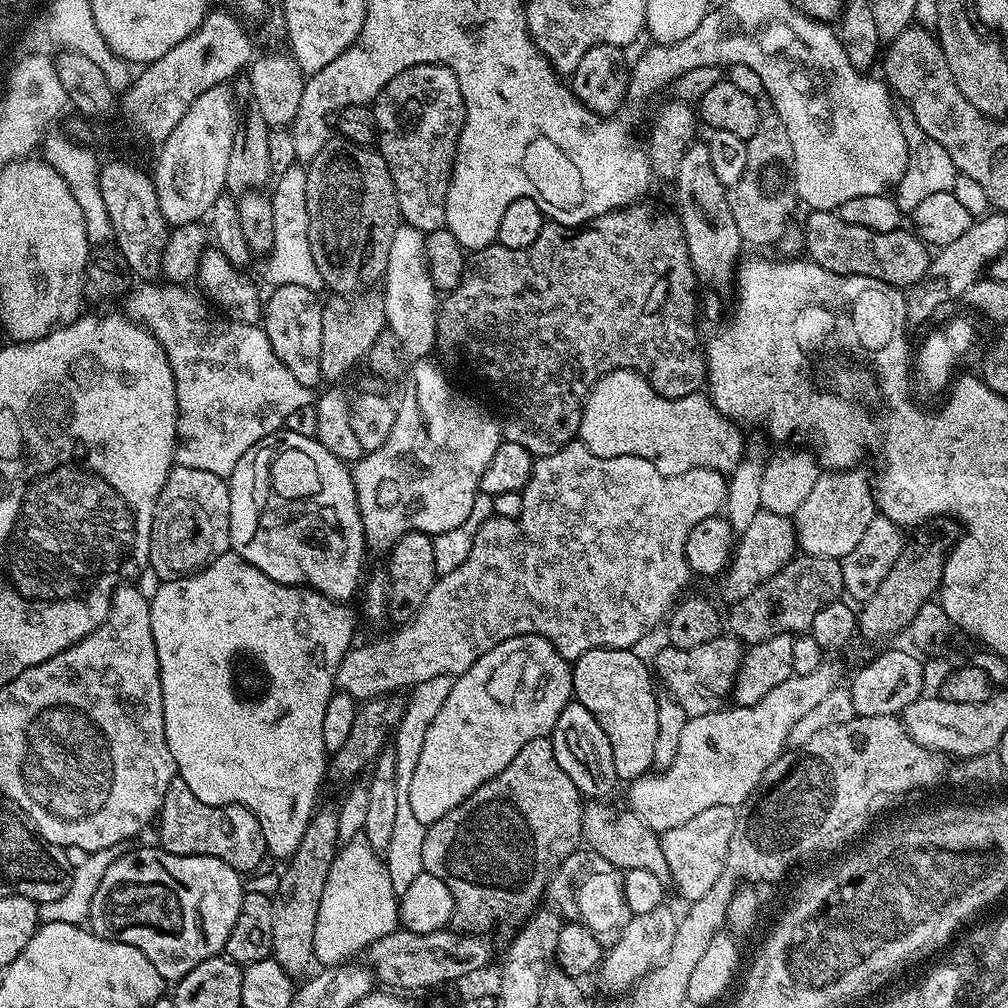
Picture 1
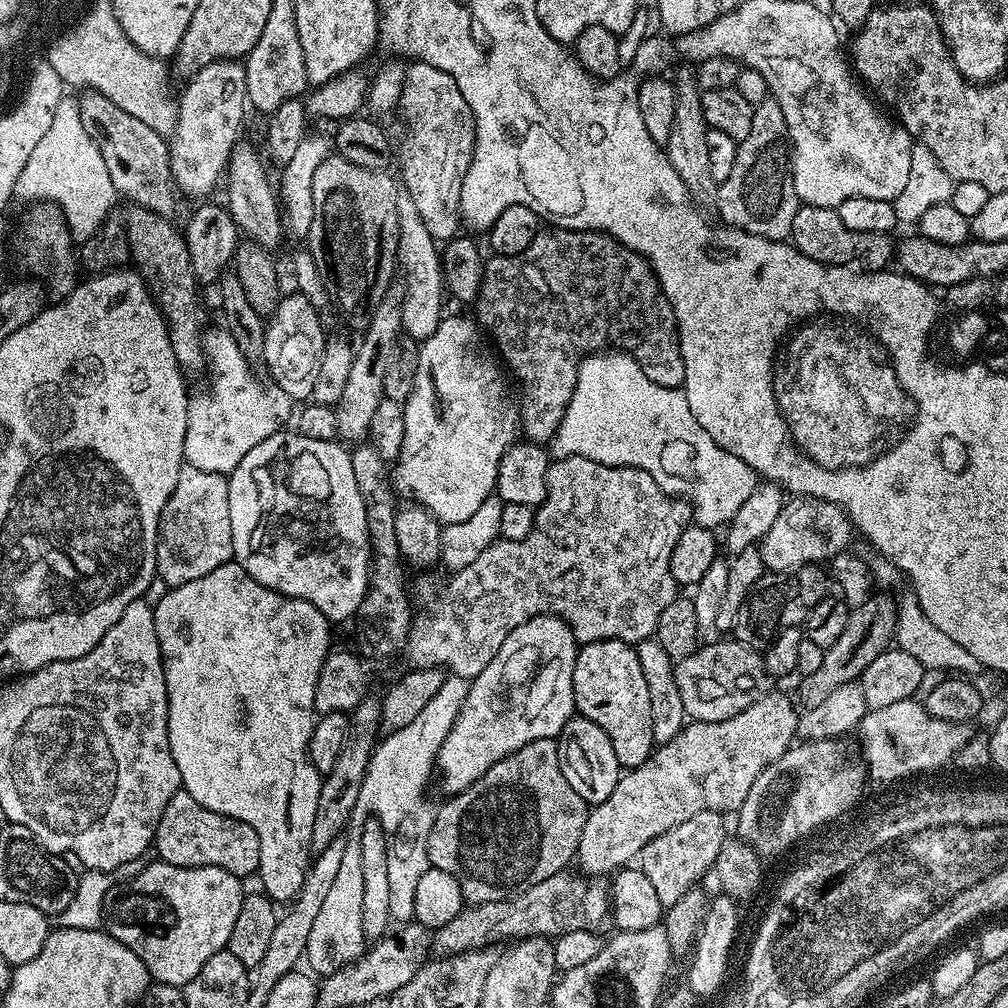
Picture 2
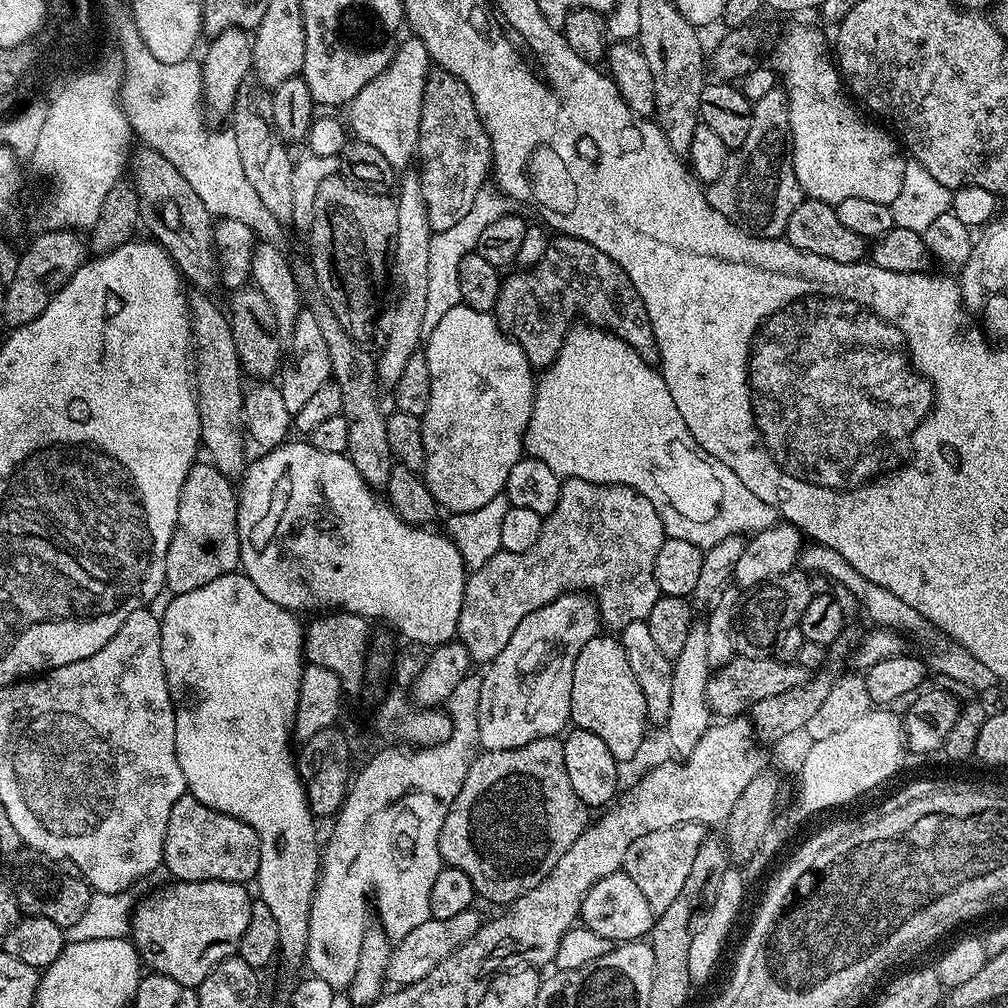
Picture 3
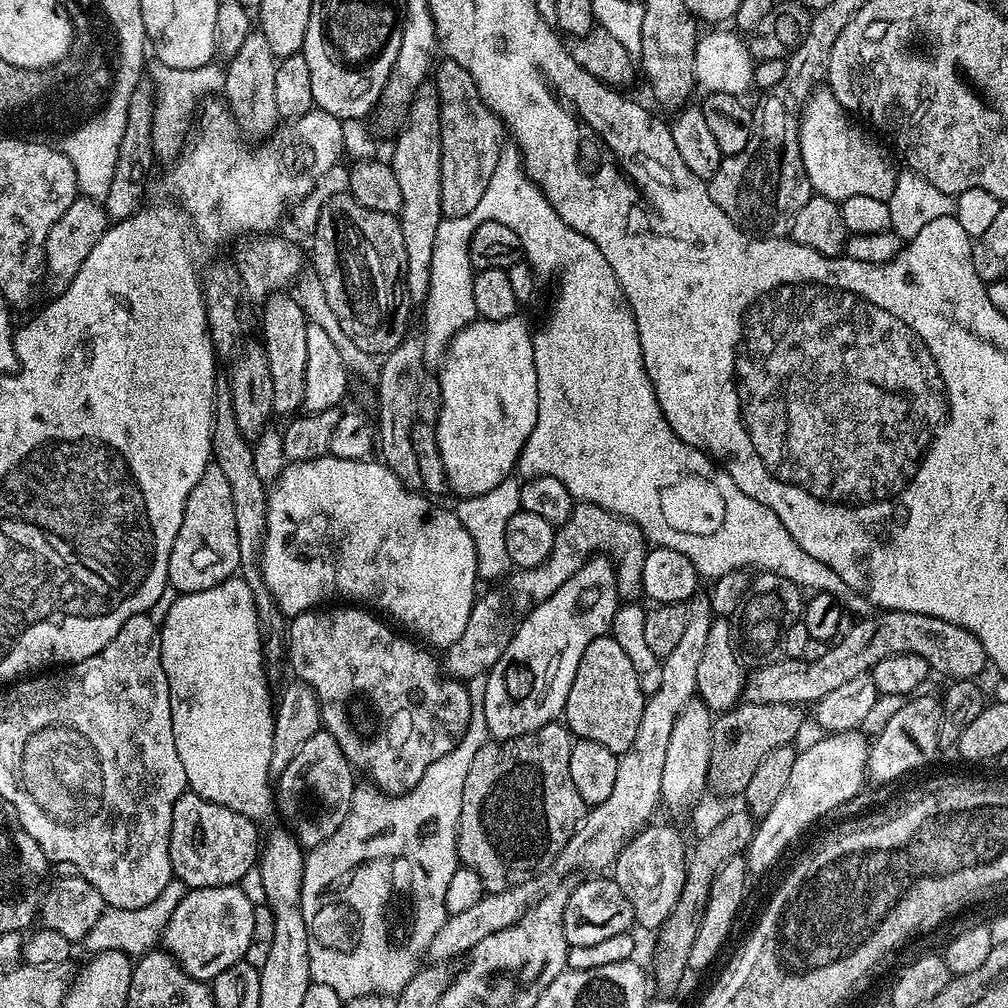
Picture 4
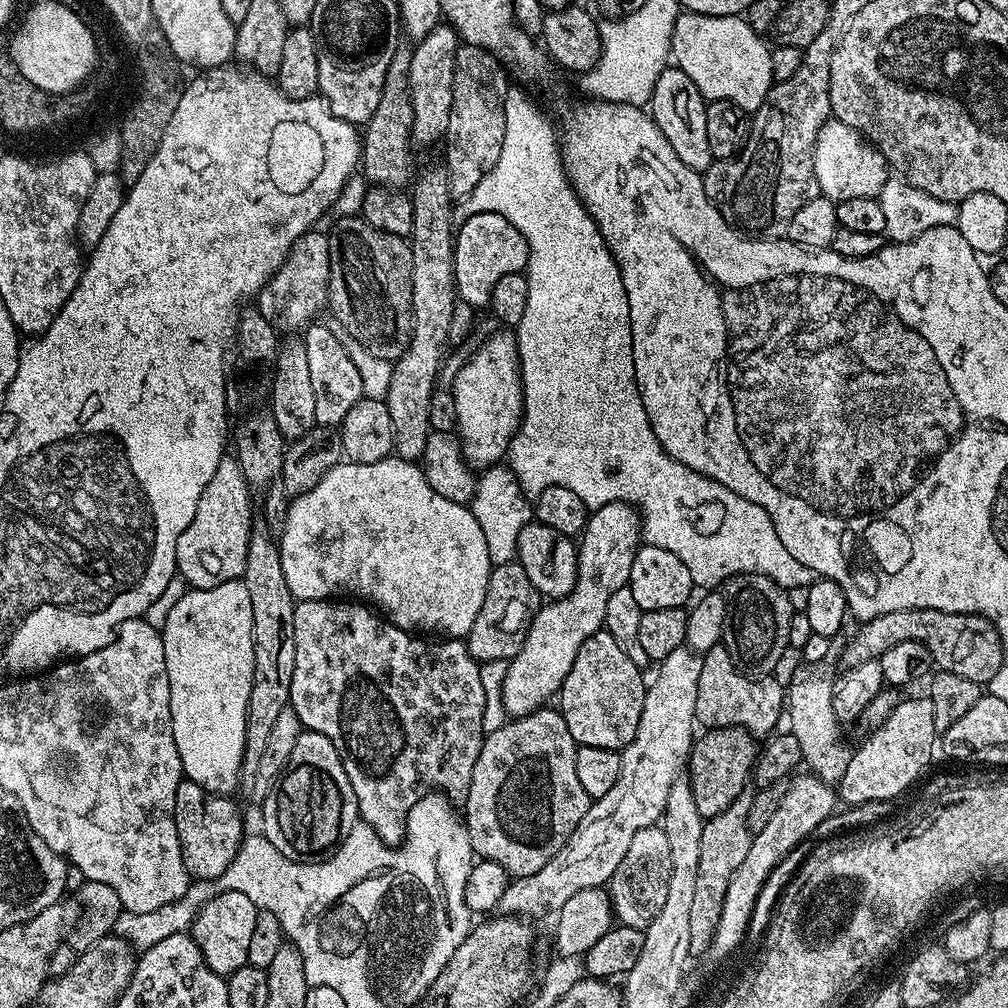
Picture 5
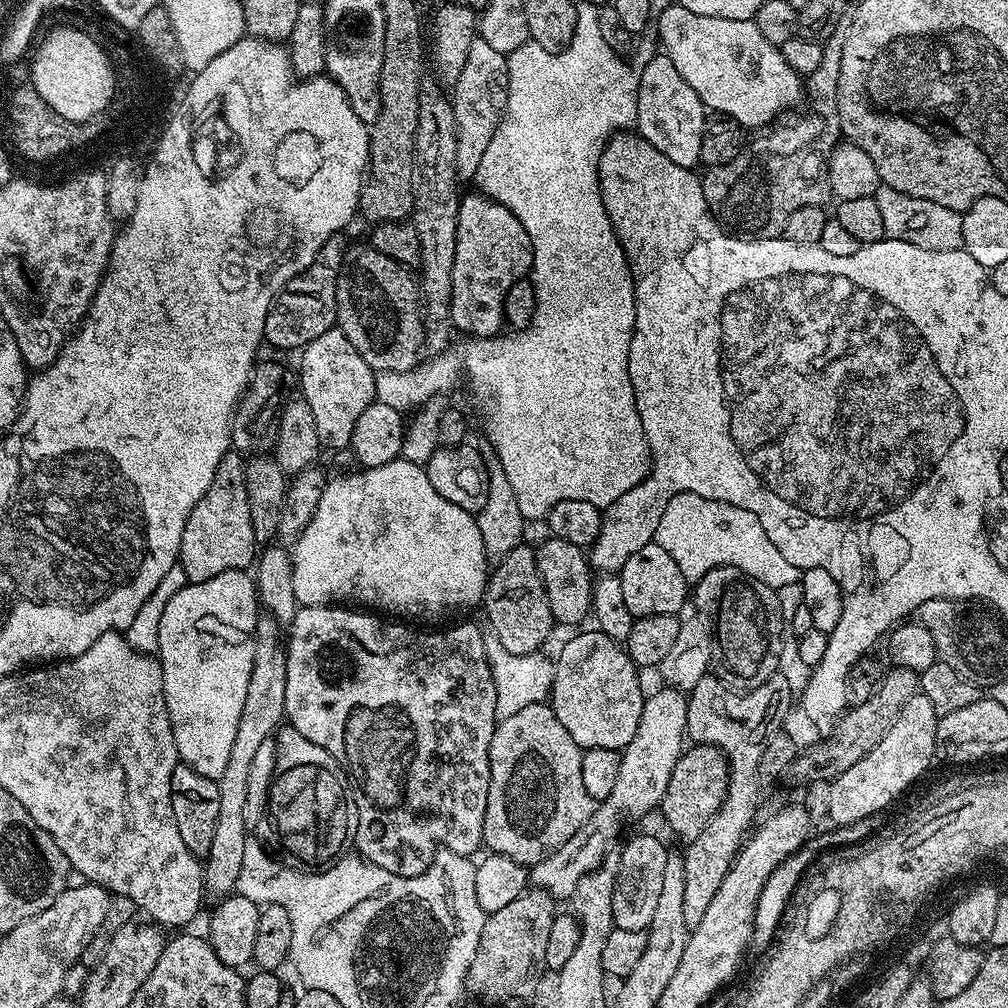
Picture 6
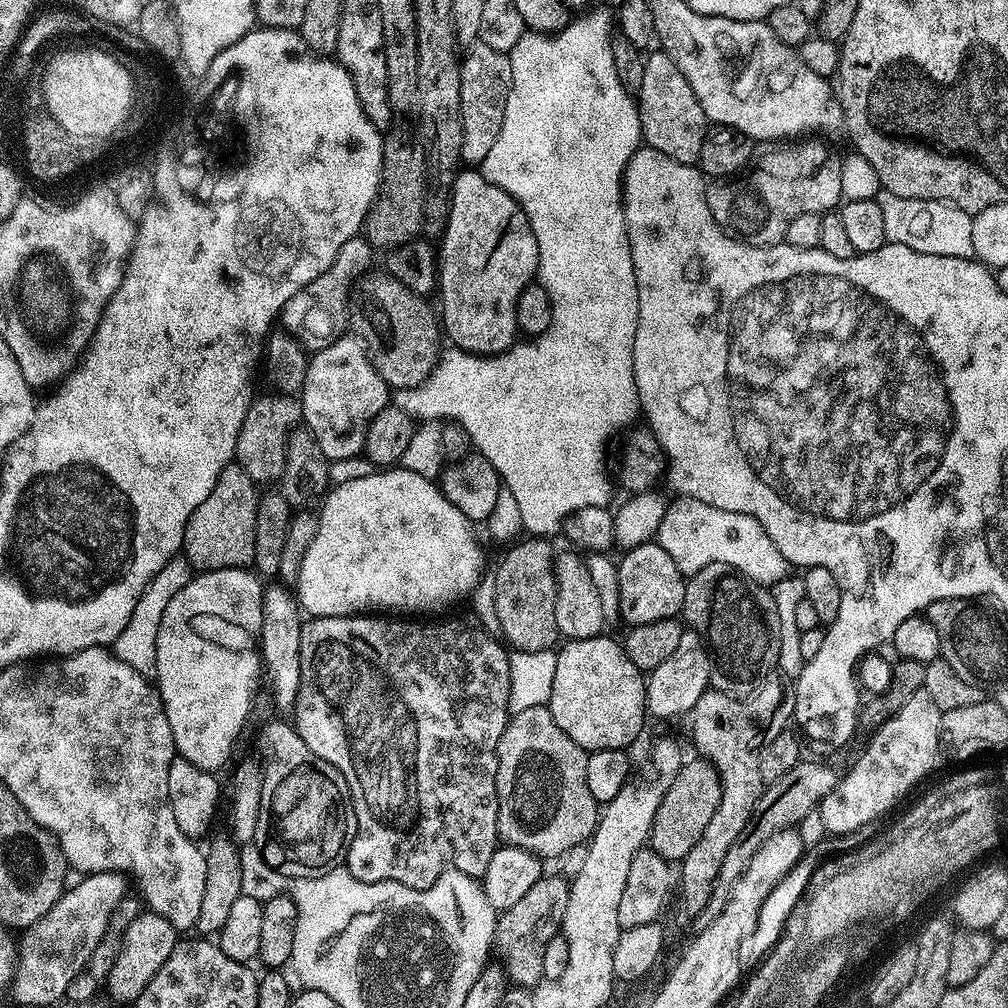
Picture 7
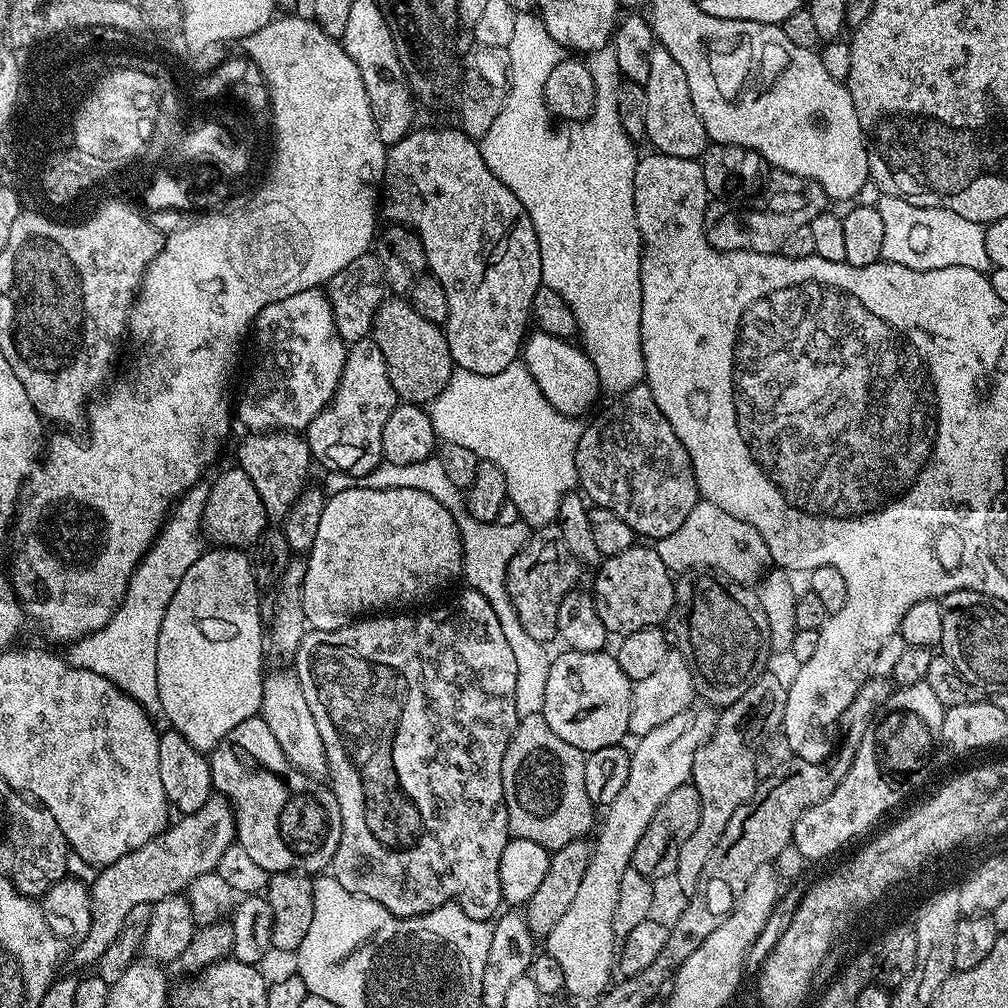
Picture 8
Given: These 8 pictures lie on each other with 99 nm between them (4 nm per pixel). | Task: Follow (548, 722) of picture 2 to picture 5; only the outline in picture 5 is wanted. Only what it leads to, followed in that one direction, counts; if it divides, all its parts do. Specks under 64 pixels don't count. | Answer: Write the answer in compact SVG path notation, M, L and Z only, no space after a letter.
M622 502L610 503L595 509L589 515L584 531L578 540L576 557L578 558L578 578L568 596L560 600L545 603L536 612L530 630L526 634L526 642L522 642L522 652L508 664L505 680L502 682L501 694L509 717L525 716L536 709L545 707L548 700L557 695L566 678L570 674L570 666L574 666L574 658L578 658L578 650L586 638L601 631L606 618L606 605L618 590L628 587L630 566L634 566L636 549L642 544L642 521L640 513L633 505Z

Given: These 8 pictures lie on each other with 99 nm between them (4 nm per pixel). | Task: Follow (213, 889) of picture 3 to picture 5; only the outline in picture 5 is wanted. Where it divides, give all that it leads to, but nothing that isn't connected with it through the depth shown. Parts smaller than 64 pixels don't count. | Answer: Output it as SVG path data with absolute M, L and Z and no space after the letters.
M223 892L200 908L192 922L190 935L198 950L202 950L202 958L210 970L227 978L231 972L248 963L257 911L254 902L241 892Z

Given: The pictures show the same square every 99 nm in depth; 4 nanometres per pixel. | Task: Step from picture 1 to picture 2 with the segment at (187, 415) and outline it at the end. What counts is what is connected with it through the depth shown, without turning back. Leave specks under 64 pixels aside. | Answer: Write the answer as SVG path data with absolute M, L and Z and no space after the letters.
M223 326L209 327L204 333L204 359L206 361L208 388L201 392L193 391L188 398L188 425L186 426L186 442L184 443L184 462L187 467L211 472L230 474L258 446L258 442L266 442L275 432L281 431L284 424L289 423L294 412L294 401L281 388L263 384L252 373L253 365L238 350L238 342Z

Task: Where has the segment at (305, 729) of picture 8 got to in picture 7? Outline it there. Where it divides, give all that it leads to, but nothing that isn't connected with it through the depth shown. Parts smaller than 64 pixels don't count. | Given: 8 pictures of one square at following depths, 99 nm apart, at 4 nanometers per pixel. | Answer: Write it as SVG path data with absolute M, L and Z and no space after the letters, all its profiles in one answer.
M269 583L264 590L262 626L260 627L258 647L266 684L268 680L268 688L272 691L272 700L280 712L291 713L296 707L298 686L300 685L301 623L302 609L295 595L292 595L287 587L281 586L279 583Z

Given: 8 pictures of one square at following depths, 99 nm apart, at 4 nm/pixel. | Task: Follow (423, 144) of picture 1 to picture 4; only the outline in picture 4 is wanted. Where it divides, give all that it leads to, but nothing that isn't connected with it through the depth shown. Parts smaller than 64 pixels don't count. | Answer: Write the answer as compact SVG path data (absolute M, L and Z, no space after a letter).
M441 59L434 68L434 83L440 99L442 122L442 210L445 217L462 218L462 214L470 214L470 210L478 206L494 175L494 166L498 166L498 158L506 143L506 129L503 120L492 113L482 100L482 94L478 94L478 86L474 86L474 78L470 78L466 66Z

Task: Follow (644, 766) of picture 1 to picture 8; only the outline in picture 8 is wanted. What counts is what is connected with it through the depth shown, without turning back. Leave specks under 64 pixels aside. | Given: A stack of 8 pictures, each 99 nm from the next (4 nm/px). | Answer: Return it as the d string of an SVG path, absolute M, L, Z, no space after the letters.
M611 651L561 653L551 661L546 680L542 714L550 722L550 730L585 754L621 743L629 735L633 680L622 674Z

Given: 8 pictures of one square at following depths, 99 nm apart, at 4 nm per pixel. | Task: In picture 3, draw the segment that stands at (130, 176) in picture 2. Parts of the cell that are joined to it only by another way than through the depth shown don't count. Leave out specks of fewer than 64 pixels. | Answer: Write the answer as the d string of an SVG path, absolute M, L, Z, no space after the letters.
M145 146L138 148L130 156L130 161L132 160L132 177L130 177L130 183L136 188L138 202L140 203L139 223L144 228L146 226L153 232L149 233L154 237L157 244L161 244L165 248L168 252L168 257L176 263L176 269L179 270L181 277L195 291L205 294L211 293L211 288L214 286L217 287L218 284L216 243L212 240L214 217L207 212L198 195L194 194L194 189L190 186L190 183L186 182L186 178L162 154L156 153L154 149Z

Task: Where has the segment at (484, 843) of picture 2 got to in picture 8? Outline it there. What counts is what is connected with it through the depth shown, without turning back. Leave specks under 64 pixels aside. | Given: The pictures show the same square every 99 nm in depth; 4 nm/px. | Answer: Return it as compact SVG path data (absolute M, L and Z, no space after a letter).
M543 714L519 717L510 746L506 746L506 758L502 758L502 790L508 830L513 837L538 842L538 846L554 853L593 831L594 805L590 794L586 794L584 758L585 753L550 730L550 722Z

